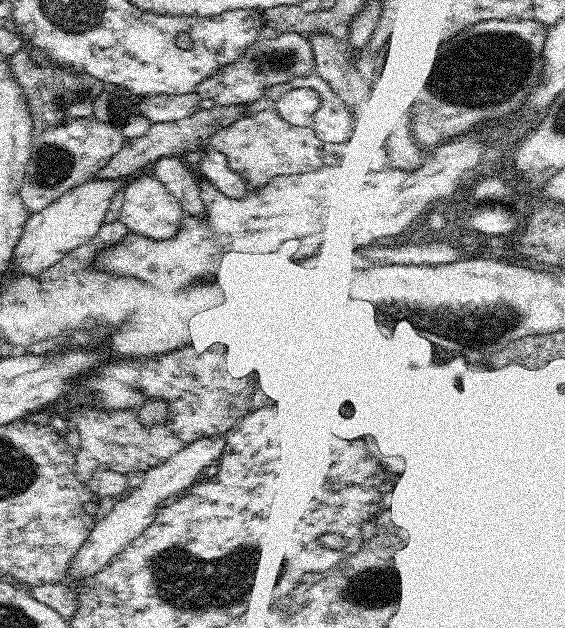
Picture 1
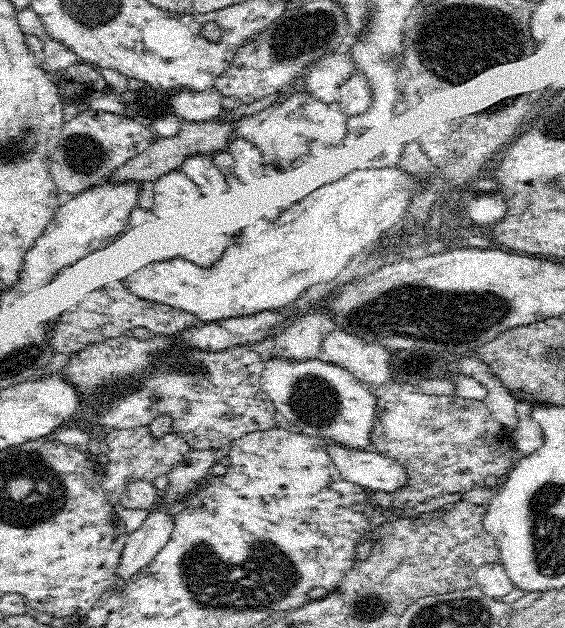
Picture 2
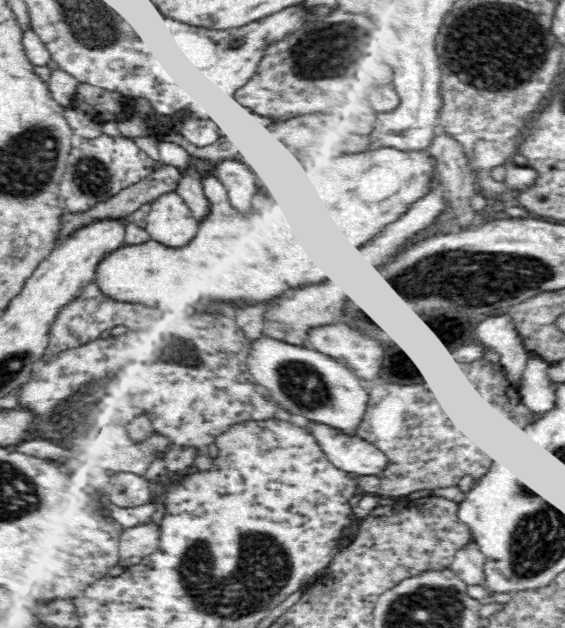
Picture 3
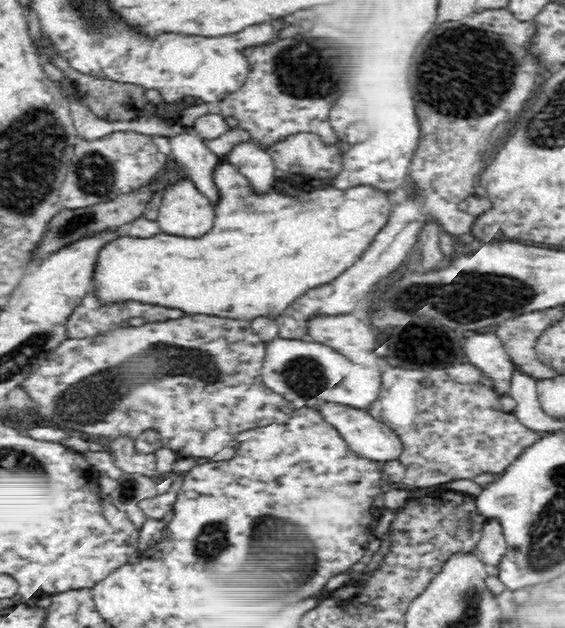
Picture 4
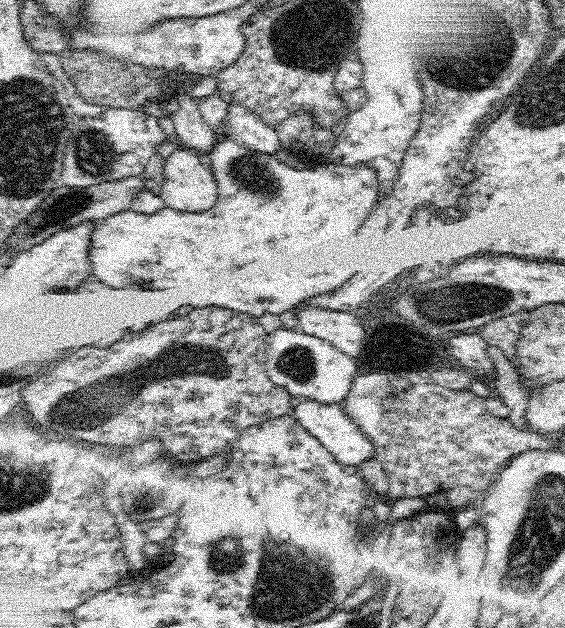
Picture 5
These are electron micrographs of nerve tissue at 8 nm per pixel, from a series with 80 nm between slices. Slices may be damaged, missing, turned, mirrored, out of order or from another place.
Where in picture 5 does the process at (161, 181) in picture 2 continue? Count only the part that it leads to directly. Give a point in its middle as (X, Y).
(189, 187)

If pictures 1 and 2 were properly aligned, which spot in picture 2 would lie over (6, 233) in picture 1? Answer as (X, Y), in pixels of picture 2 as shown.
(37, 215)

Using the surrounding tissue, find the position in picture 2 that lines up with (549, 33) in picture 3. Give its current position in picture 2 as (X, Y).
(533, 33)

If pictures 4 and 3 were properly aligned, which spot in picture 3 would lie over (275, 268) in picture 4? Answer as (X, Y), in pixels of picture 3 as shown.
(261, 264)

